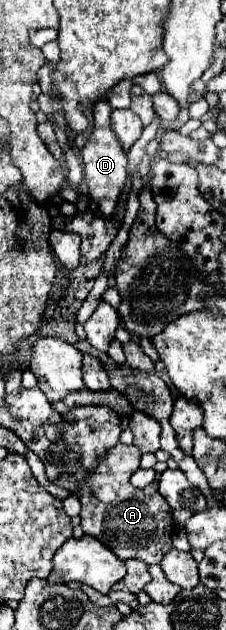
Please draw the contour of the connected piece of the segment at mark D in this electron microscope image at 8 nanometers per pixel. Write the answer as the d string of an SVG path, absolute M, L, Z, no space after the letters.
M99 101L93 107L93 133L89 135L85 147L81 149L83 173L85 173L85 183L89 187L89 197L97 203L103 215L111 215L115 211L119 195L127 181L127 153L123 151L117 135L111 129L109 115L111 115L111 105L107 101Z

